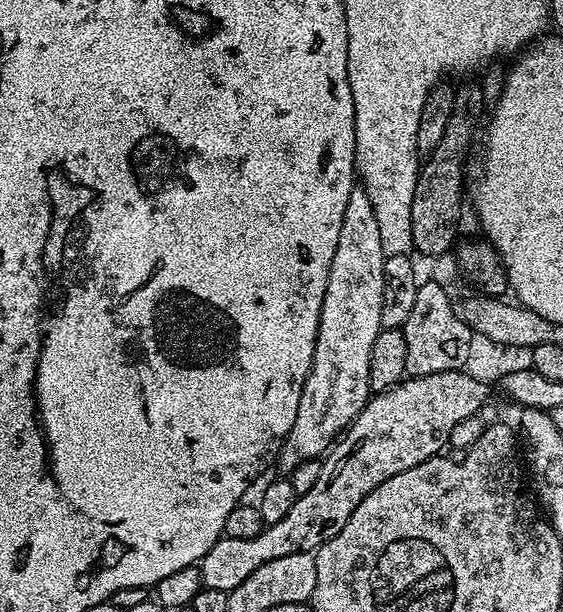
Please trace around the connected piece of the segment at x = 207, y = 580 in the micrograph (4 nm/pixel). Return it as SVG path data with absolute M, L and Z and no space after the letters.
M460 370L404 378L387 391L372 395L350 428L326 453L321 474L313 488L308 493L296 495L293 510L289 510L289 514L285 514L281 522L264 526L257 538L229 538L222 535L203 555L197 565L202 587L228 593L241 586L241 582L245 582L245 578L249 578L249 574L253 574L257 566L265 566L265 562L273 562L273 558L285 558L298 552L314 553L315 549L329 542L329 538L333 538L333 534L337 534L341 526L345 526L349 514L353 514L353 510L357 510L357 506L361 506L361 502L369 494L373 494L373 490L377 490L381 482L393 478L393 474L402 474L412 466L421 466L421 462L440 455L449 445L449 434L453 434L453 426L457 426L457 422L464 418L478 416L484 411L482 408L487 400L487 392L488 385Z

